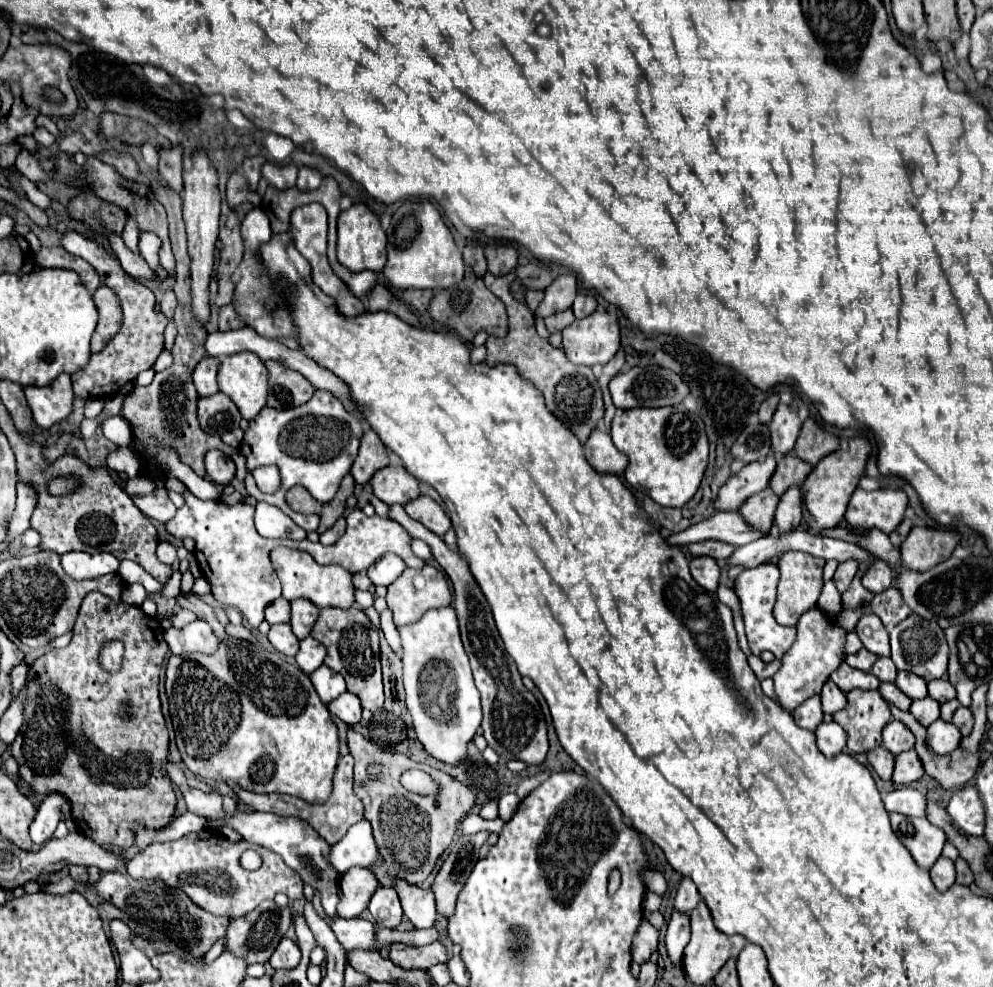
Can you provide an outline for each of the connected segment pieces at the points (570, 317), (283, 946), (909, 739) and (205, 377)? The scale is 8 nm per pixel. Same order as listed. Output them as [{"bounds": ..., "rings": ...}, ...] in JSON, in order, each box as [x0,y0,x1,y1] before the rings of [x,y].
[{"bounds":[546,309,574,333],"rings":[[[566,309],[566,311],[546,317],[546,327],[550,333],[558,333],[558,331],[562,331],[562,327],[568,327],[572,321],[574,321],[574,313],[572,313],[572,309]]]},{"bounds":[270,937,300,969],"rings":[[[284,937],[280,941],[280,945],[276,947],[276,951],[270,957],[270,965],[272,969],[292,969],[300,963],[300,949],[294,941],[290,941],[288,937]]]},{"bounds":[882,721,914,755],"rings":[[[890,721],[884,727],[882,737],[884,737],[884,747],[890,753],[894,753],[894,755],[914,747],[914,735],[912,735],[912,731],[904,723],[900,723],[900,721]]]},{"bounds":[194,357,220,397],"rings":[[[204,357],[196,369],[194,369],[194,385],[200,397],[210,397],[218,391],[218,383],[216,383],[216,373],[220,367],[220,359],[218,357]]]}]

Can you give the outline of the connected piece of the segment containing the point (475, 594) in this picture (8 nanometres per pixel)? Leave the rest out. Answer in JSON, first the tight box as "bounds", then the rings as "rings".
{"bounds":[388,505,548,765],"rings":[[[390,505],[388,517],[398,521],[406,531],[410,531],[410,535],[414,539],[422,539],[424,543],[428,543],[436,563],[446,571],[446,575],[452,581],[454,609],[456,609],[458,621],[460,621],[462,643],[470,657],[476,689],[480,691],[480,697],[482,697],[482,729],[484,729],[488,747],[492,747],[506,761],[520,759],[528,765],[540,765],[548,753],[548,733],[546,733],[546,721],[544,721],[542,709],[540,709],[536,697],[522,685],[522,677],[516,669],[516,663],[504,649],[504,643],[502,643],[498,629],[494,625],[494,619],[492,619],[492,611],[490,611],[478,583],[474,581],[474,577],[468,569],[468,563],[456,551],[450,551],[446,547],[446,543],[442,541],[442,537],[434,535],[422,523],[408,517],[402,505]]]}

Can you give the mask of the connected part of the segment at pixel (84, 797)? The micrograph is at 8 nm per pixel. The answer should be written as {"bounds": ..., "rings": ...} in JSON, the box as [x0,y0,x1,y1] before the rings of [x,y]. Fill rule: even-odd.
{"bounds":[12,591,176,849],"rings":[[[94,591],[86,595],[80,607],[70,645],[48,651],[30,667],[26,679],[28,699],[24,705],[24,725],[12,743],[12,757],[20,765],[20,777],[36,793],[48,795],[56,791],[72,801],[70,807],[72,817],[78,823],[78,831],[94,839],[100,847],[112,845],[118,849],[128,849],[134,841],[132,833],[128,831],[130,825],[146,823],[154,829],[166,827],[176,811],[176,797],[164,769],[168,757],[168,731],[158,699],[158,677],[166,653],[168,645],[157,618],[145,614],[140,607],[114,603],[106,595]],[[112,639],[122,641],[126,647],[124,663],[118,673],[106,673],[98,663],[100,647]],[[122,703],[130,703],[134,711],[130,721],[118,717]]]}

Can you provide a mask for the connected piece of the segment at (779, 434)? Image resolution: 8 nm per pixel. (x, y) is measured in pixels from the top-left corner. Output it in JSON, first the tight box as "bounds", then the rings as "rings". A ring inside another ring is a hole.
{"bounds":[770,403,802,457],"rings":[[[780,403],[772,421],[770,421],[770,433],[772,433],[772,449],[778,457],[788,455],[798,439],[802,421],[798,419],[798,413],[786,405]]]}

